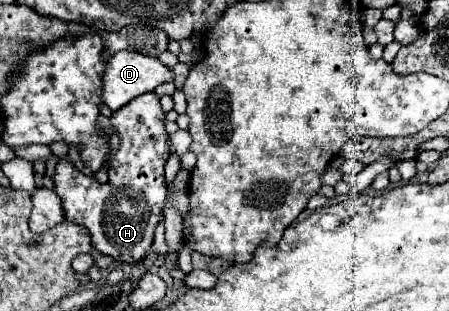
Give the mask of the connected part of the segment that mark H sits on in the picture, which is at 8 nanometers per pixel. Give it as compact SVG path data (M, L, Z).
M143 94L141 98L135 98L129 102L129 106L123 106L121 110L111 114L111 124L115 132L121 138L119 150L113 154L109 168L107 168L107 182L101 184L97 178L87 176L81 172L69 158L59 158L53 174L53 190L61 198L63 214L69 222L75 222L79 226L85 226L89 230L93 246L105 254L111 256L113 260L125 262L125 264L135 264L143 260L149 254L149 248L153 244L153 232L155 226L163 220L163 204L165 204L165 176L163 176L163 166L169 156L169 136L165 132L165 114L161 110L159 98L155 94Z

